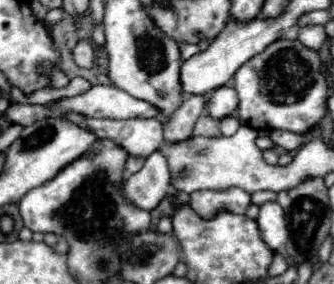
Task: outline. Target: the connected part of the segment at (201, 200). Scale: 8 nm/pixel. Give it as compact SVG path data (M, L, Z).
M227 188L227 190L201 190L189 196L189 206L199 214L203 220L217 216L219 212L233 212L245 214L247 206L251 204L251 196L241 188Z

